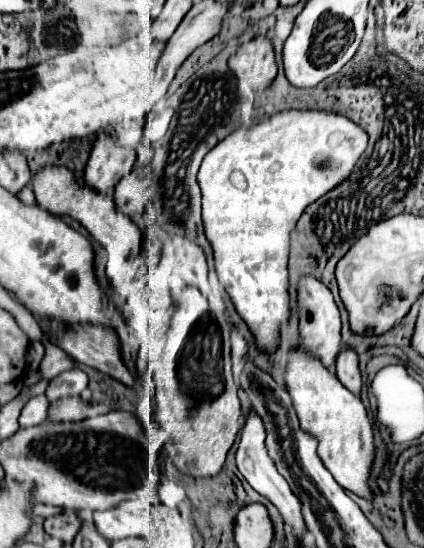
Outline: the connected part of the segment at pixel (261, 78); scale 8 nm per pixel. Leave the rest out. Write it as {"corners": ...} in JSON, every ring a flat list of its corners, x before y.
{"corners":[[255,36,251,42,241,44,237,54,231,56,229,68,237,76,243,76,249,86,267,88,277,76,273,42,267,36]]}

